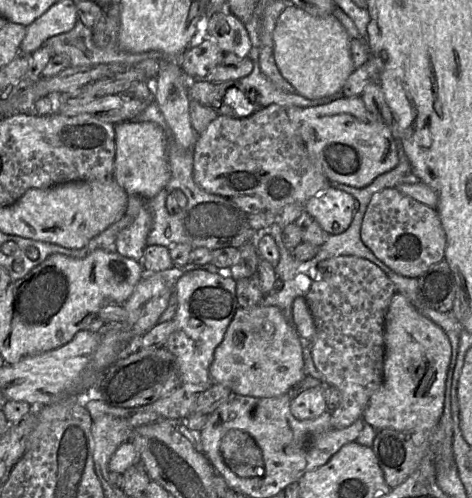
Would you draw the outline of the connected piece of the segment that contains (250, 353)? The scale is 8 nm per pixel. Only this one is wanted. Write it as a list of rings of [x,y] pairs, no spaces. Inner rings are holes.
[[[277,306],[238,308],[222,342],[214,352],[211,379],[231,389],[233,394],[270,398],[286,394],[306,375],[304,342],[292,322]]]

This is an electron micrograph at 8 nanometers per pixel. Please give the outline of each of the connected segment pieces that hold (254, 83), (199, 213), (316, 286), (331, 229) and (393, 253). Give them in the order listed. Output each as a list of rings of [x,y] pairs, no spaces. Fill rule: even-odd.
[[[253,46],[251,59],[254,67],[252,72],[243,78],[238,79],[239,88],[251,101],[255,101],[255,106],[266,107],[277,104],[286,108],[289,107],[312,107],[328,103],[334,97],[324,99],[307,99],[292,92],[287,93],[276,88],[271,81],[262,73],[259,65],[259,48]]]
[[[155,101],[151,102],[132,120],[137,122],[153,122],[162,127],[167,134],[167,158],[171,177],[163,190],[148,200],[148,208],[152,215],[152,226],[147,236],[148,245],[171,247],[175,244],[188,244],[193,249],[204,247],[211,251],[225,247],[240,248],[247,242],[255,242],[260,232],[250,227],[248,214],[242,211],[232,198],[208,193],[193,178],[193,150],[180,147],[171,135],[167,123]],[[181,190],[187,197],[187,205],[175,215],[166,209],[169,193]]]
[[[337,256],[320,261],[314,271],[314,276],[311,278],[310,286],[306,292],[304,299],[312,313],[315,324],[315,335],[310,343],[311,355],[315,367],[320,372],[322,380],[326,386],[335,387],[341,393],[341,401],[339,407],[331,413],[331,427],[344,428],[350,426],[355,421],[363,419],[363,413],[369,404],[369,400],[374,392],[380,387],[383,381],[383,365],[384,365],[384,324],[385,316],[393,296],[397,293],[395,285],[388,276],[376,264],[355,256]]]
[[[329,186],[308,199],[303,207],[324,231],[330,235],[337,235],[350,226],[358,202],[349,193]]]
[[[395,188],[373,194],[361,225],[361,239],[371,252],[394,272],[418,278],[445,258],[446,234],[436,209]]]

